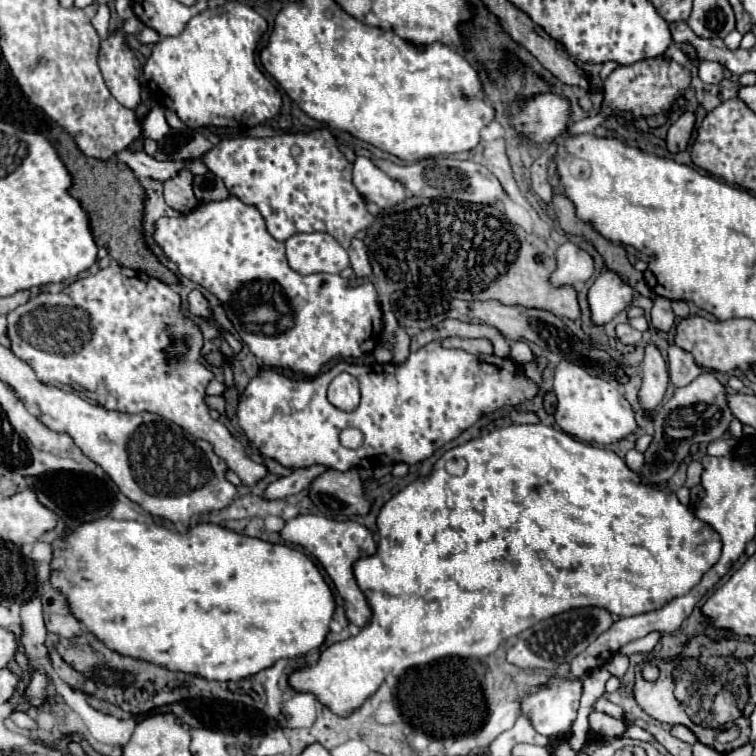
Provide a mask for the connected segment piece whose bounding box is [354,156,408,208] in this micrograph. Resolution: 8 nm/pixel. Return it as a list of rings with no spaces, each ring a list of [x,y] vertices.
[[[360,156],[354,162],[354,186],[358,192],[382,208],[390,208],[408,198],[404,186],[384,174],[372,160]]]

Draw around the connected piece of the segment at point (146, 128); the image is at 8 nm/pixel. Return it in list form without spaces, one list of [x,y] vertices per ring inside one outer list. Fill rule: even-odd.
[[[154,104],[142,122],[142,134],[152,140],[162,140],[168,134],[168,130],[170,130],[170,126],[164,118],[164,108],[160,104]]]

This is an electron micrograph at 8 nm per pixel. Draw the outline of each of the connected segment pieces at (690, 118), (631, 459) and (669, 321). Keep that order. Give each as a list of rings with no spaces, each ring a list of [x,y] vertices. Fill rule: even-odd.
[[[684,112],[684,114],[668,128],[666,142],[668,142],[668,150],[670,150],[672,154],[682,152],[682,150],[688,148],[688,142],[690,142],[690,136],[692,136],[692,128],[694,128],[694,114],[692,114],[692,112]]]
[[[628,450],[624,462],[626,462],[626,466],[630,466],[630,470],[636,472],[638,468],[642,468],[642,464],[644,464],[644,456],[642,456],[640,452],[636,452],[636,450]]]
[[[658,296],[654,300],[654,308],[652,308],[652,324],[656,330],[670,330],[674,326],[674,312],[670,308],[670,300]]]

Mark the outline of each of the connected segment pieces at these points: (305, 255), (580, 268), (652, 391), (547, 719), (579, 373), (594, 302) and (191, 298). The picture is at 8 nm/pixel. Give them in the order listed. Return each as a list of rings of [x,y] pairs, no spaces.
[[[326,232],[292,236],[286,240],[286,256],[290,268],[298,274],[340,274],[346,266],[350,266],[348,252]]]
[[[564,242],[556,250],[556,270],[550,274],[552,286],[574,286],[586,282],[594,272],[594,260],[588,252],[572,242]]]
[[[648,344],[642,360],[642,386],[638,392],[638,402],[642,410],[648,414],[662,402],[664,392],[668,388],[668,368],[656,346]]]
[[[578,680],[552,682],[532,696],[522,696],[522,712],[532,712],[536,730],[548,730],[548,736],[560,734],[576,720],[580,692],[582,684]]]
[[[560,362],[554,368],[554,394],[558,398],[558,406],[554,414],[558,426],[566,434],[582,442],[608,446],[626,438],[636,430],[632,406],[618,392],[618,388],[604,378],[590,376],[586,370],[582,370],[572,362]]]
[[[602,272],[588,290],[592,324],[604,326],[632,302],[634,290],[622,282],[616,272]]]
[[[192,290],[192,292],[188,294],[188,308],[190,308],[192,316],[198,316],[198,318],[204,318],[204,320],[208,320],[208,318],[214,316],[208,300],[206,300],[206,298],[202,296],[202,292],[198,292],[198,290]]]

